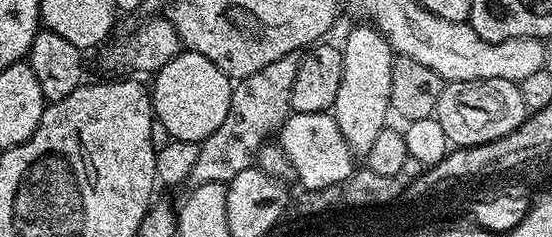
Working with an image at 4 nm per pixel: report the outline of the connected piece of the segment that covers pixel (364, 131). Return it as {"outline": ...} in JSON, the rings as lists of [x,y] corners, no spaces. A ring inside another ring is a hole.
{"outline":[[[370,25],[355,27],[347,35],[347,44],[342,44],[343,52],[343,76],[341,77],[341,89],[337,89],[333,114],[341,133],[345,137],[347,144],[351,147],[356,156],[366,157],[369,153],[377,133],[388,126],[389,112],[391,111],[391,68],[393,66],[393,52],[391,46],[385,41],[385,37],[380,31],[375,30]]]}

